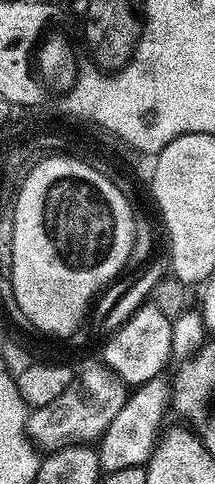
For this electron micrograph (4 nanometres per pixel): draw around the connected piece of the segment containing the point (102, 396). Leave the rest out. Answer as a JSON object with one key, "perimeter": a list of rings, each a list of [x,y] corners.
{"perimeter":[[[96,364],[82,373],[80,370],[67,391],[63,391],[63,395],[57,396],[52,403],[47,403],[47,407],[39,407],[30,412],[29,435],[42,450],[52,451],[65,445],[96,442],[107,431],[111,419],[123,411],[127,400],[125,382],[105,368],[104,364]]]}

